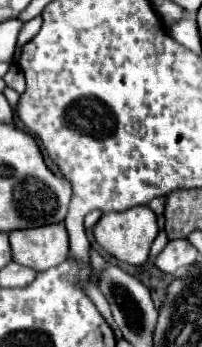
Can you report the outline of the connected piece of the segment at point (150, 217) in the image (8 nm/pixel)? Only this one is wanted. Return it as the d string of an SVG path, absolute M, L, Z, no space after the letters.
M136 206L134 210L126 210L126 212L104 214L98 220L98 224L94 226L94 238L96 238L96 242L104 250L108 250L114 258L118 258L120 262L134 264L134 266L140 266L140 264L144 264L148 260L150 246L152 246L156 234L158 234L156 214L148 206Z

